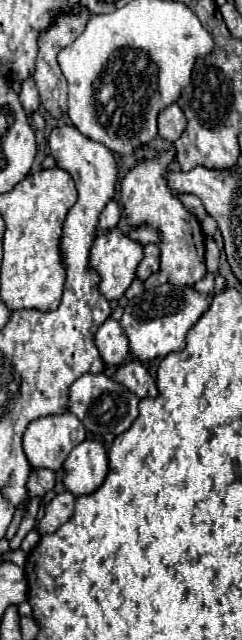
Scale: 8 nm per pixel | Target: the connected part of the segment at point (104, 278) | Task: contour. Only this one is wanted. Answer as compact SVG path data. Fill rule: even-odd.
M112 229L96 237L88 265L98 273L100 293L108 299L120 299L134 281L136 267L142 261L142 245L126 237L124 231Z

